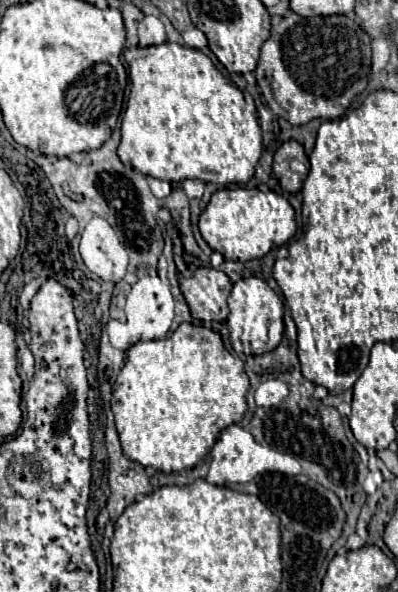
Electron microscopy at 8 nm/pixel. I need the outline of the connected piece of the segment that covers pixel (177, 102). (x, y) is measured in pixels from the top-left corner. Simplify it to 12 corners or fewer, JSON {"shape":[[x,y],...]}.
{"shape":[[131,47],[117,155],[227,185],[263,149],[255,103],[207,55]]}

